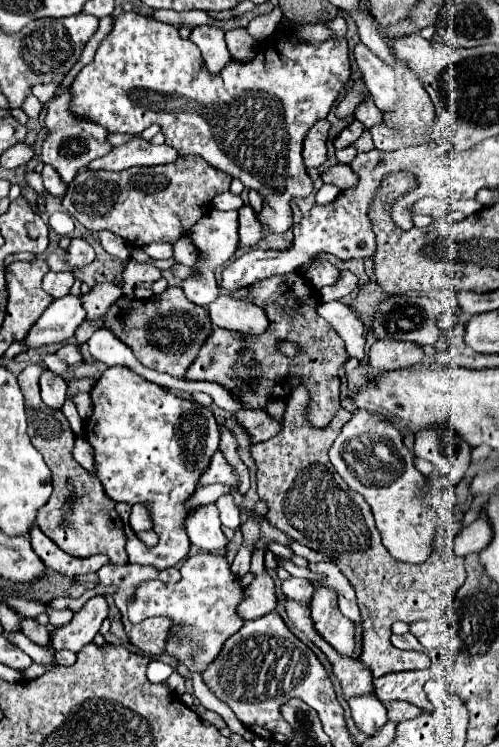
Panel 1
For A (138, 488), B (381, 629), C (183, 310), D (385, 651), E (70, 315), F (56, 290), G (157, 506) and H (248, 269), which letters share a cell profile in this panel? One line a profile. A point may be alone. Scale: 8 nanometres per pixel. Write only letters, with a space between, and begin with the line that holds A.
A G
B D
C
E
F
H

